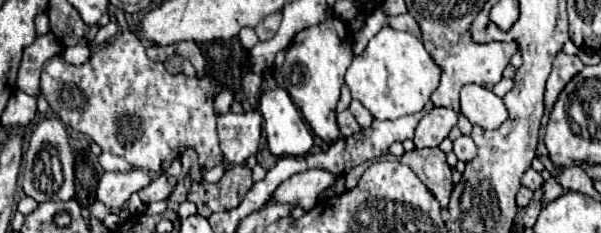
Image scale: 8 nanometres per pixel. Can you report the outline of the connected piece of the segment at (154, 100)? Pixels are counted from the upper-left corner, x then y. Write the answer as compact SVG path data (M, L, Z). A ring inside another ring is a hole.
M127 26L115 42L93 50L87 64L73 66L63 62L61 56L53 56L45 62L41 74L41 92L47 98L49 106L59 114L63 124L93 138L103 148L103 152L117 154L125 158L131 166L153 172L161 170L163 162L177 156L183 146L193 146L197 150L197 154L201 156L201 170L211 170L217 164L225 164L223 152L217 144L213 90L215 84L209 76L199 80L195 76L189 78L185 74L169 74L163 64L149 60L145 54L145 46Z

